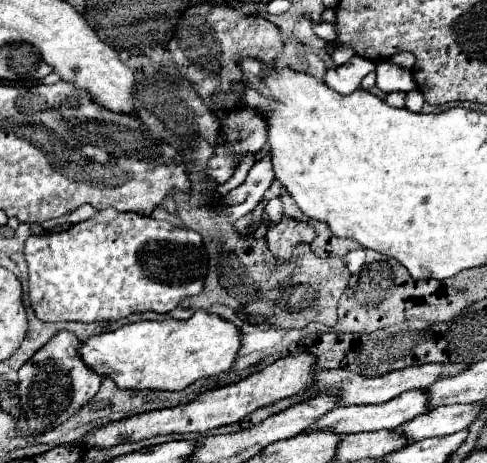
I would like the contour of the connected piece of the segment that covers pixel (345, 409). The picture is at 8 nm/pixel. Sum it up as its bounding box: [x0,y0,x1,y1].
[306,390,428,434]

